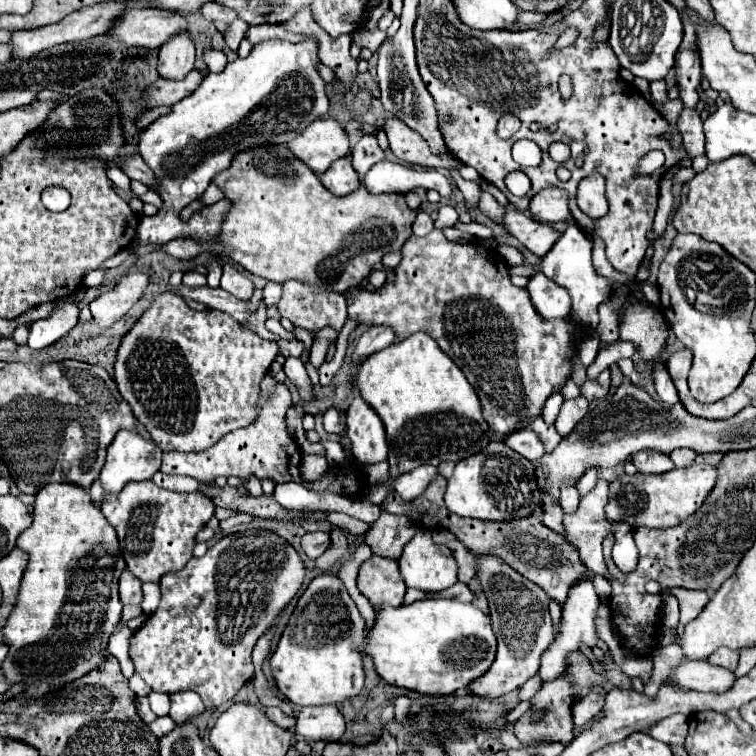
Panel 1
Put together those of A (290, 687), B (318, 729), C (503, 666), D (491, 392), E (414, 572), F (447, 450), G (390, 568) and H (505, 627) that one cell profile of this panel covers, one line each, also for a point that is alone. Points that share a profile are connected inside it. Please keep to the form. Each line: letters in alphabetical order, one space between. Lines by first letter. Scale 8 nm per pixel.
A
B
C H
D
E
F
G

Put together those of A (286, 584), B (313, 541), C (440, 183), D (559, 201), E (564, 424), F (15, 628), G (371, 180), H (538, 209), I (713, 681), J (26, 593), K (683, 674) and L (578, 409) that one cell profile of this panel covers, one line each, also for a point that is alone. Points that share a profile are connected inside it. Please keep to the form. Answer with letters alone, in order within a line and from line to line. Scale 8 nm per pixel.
A
B
C G
D H
E L
F J
I K

